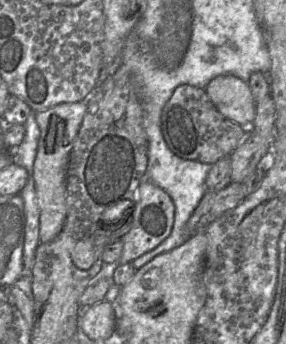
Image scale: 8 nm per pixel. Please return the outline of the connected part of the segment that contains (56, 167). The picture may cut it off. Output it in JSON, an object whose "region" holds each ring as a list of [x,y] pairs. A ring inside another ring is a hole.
{"region":[[[80,101],[61,103],[44,111],[35,112],[40,138],[33,171],[40,210],[39,240],[41,243],[53,241],[62,230],[66,218],[66,174],[69,155],[86,110],[86,103]]]}

